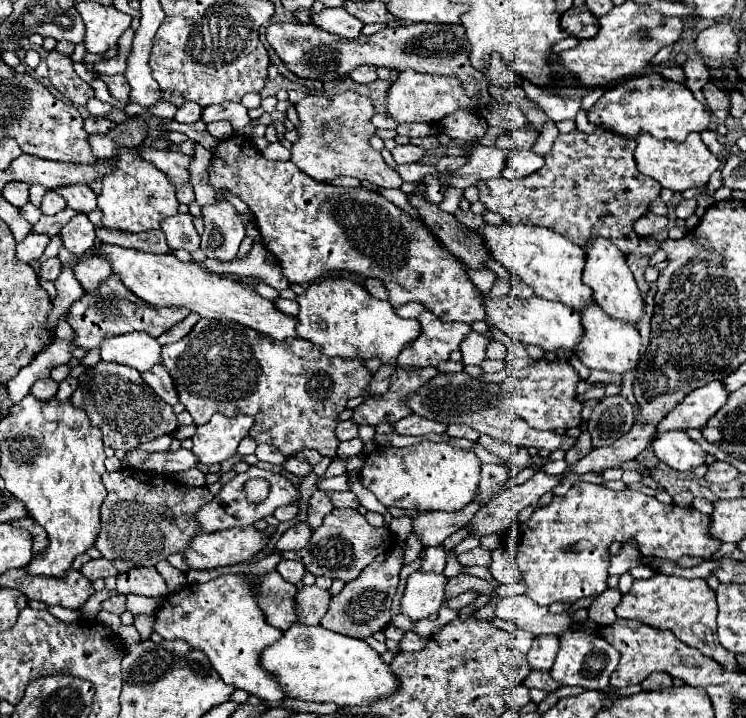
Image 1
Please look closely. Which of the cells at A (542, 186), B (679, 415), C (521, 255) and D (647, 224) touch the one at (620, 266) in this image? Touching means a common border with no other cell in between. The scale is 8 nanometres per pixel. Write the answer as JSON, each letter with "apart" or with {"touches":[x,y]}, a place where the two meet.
{"A":{"touches":[608,241]},"B":"apart","C":{"touches":[582,276]},"D":"apart"}

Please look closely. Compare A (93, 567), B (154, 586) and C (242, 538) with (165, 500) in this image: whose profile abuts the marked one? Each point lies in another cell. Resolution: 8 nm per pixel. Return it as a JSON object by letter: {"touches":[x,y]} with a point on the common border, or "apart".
{"A":{"touches":[113,564]},"B":{"touches":[137,566]},"C":{"touches":[188,541]}}

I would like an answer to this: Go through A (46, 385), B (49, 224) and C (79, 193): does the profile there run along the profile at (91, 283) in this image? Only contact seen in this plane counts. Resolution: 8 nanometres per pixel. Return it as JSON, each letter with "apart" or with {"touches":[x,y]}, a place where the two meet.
{"A":"apart","B":"apart","C":"apart"}

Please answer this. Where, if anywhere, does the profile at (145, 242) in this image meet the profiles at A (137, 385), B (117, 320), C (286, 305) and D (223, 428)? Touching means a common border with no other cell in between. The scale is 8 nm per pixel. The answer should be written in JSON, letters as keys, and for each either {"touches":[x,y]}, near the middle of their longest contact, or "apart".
{"A":"apart","B":"apart","C":"apart","D":"apart"}

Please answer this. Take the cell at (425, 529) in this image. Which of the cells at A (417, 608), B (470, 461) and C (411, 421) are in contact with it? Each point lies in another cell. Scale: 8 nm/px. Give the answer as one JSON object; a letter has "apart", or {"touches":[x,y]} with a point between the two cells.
{"A":"apart","B":{"touches":[446,510]},"C":"apart"}

